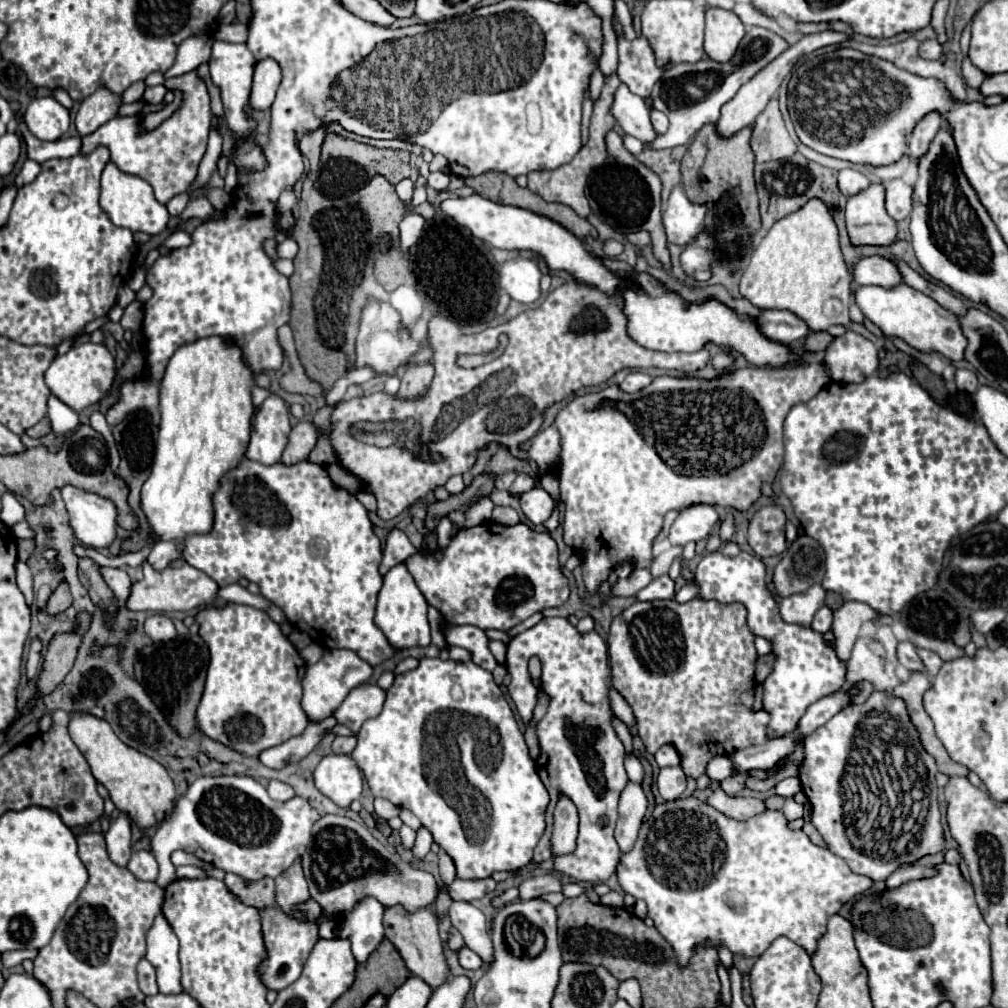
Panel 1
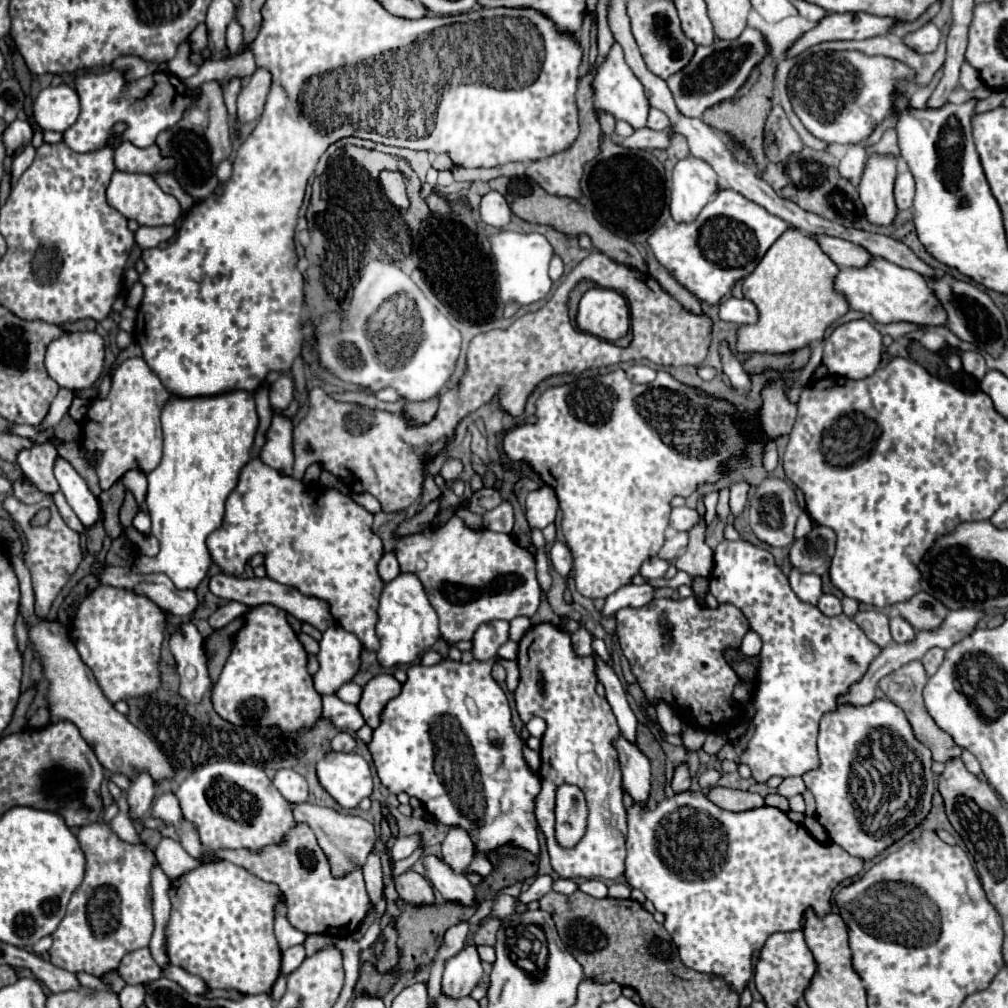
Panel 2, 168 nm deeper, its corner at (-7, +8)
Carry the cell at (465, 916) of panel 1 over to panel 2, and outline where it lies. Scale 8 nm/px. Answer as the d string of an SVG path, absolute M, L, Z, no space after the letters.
M426 855L422 861L424 861L432 887L436 891L440 891L440 895L446 901L462 905L462 907L476 905L476 889L464 875L452 873L452 869L444 861L440 861L432 855Z

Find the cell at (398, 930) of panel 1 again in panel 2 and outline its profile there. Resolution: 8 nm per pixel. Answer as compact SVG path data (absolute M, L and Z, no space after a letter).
M406 871L396 879L396 891L398 891L398 897L410 905L416 905L416 907L434 905L432 885L414 871Z

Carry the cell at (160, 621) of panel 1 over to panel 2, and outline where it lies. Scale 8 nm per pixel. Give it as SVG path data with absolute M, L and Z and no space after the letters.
M180 623L170 635L170 651L176 659L180 683L180 695L190 703L198 703L206 689L210 689L210 677L206 667L206 655L202 651L202 635L192 623Z

